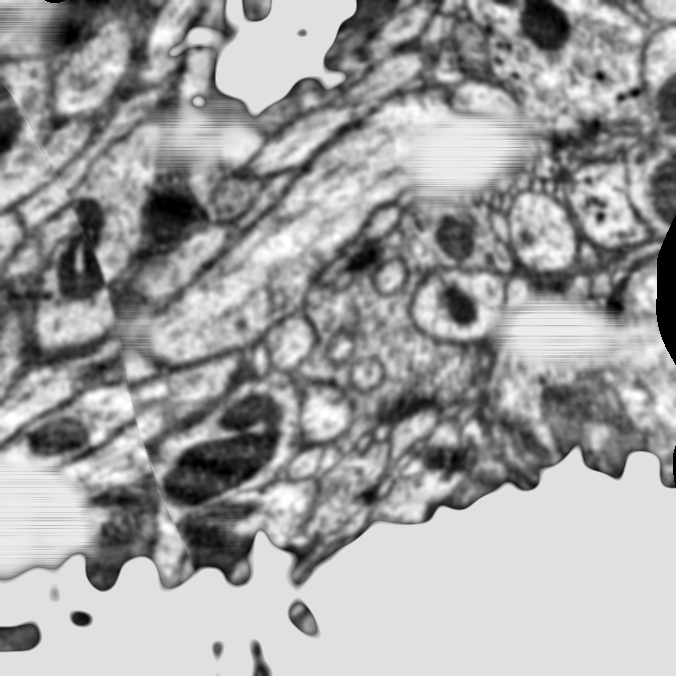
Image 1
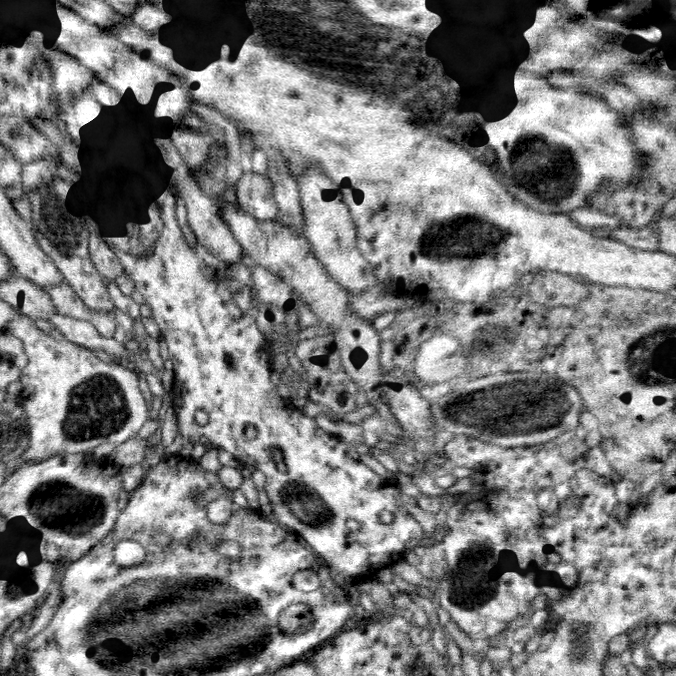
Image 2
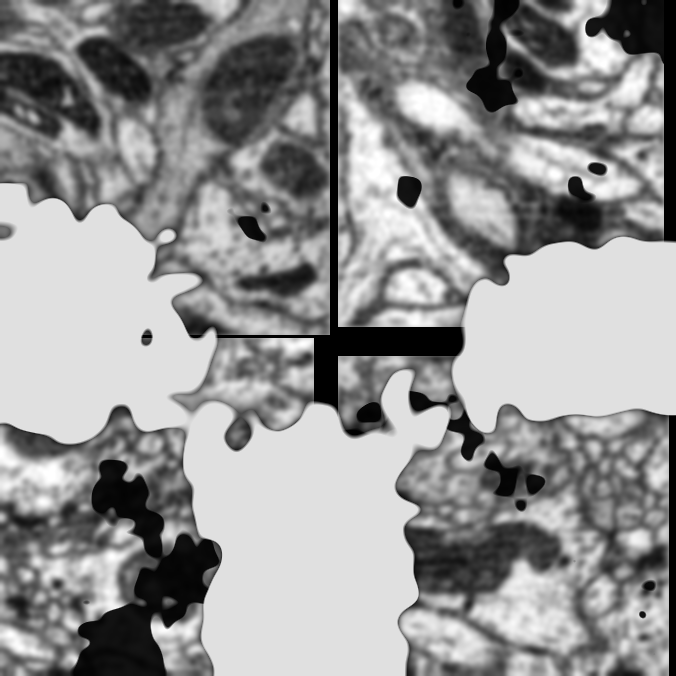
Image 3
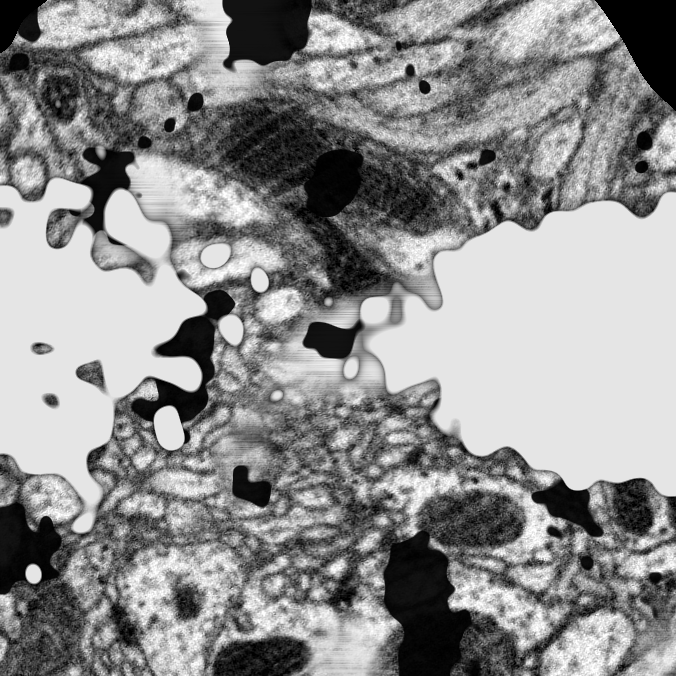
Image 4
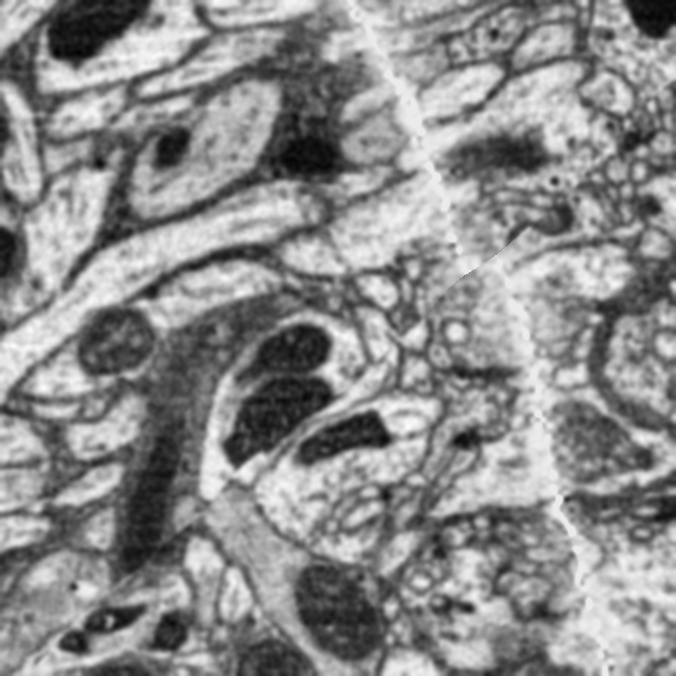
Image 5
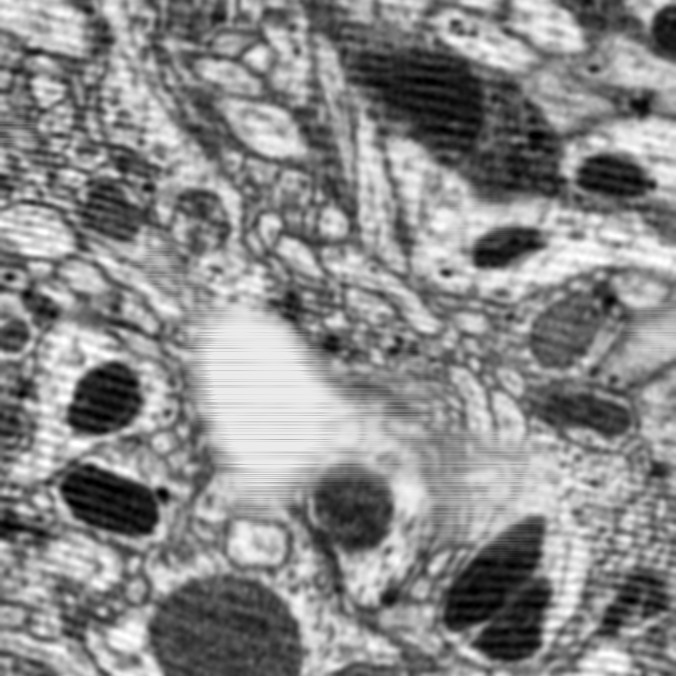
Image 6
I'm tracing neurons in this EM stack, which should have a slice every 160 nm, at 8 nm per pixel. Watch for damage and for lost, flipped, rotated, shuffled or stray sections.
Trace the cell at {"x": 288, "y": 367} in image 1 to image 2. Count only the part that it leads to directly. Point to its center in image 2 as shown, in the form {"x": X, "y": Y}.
{"x": 254, "y": 195}

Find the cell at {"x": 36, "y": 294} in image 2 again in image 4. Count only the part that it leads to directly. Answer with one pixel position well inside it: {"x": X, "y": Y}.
{"x": 148, "y": 506}

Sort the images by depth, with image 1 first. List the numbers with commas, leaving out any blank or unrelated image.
1, 5, 3, 4, 6, 2

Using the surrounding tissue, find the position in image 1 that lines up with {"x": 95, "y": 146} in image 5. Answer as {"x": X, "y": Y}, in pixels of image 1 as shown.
{"x": 18, "y": 260}

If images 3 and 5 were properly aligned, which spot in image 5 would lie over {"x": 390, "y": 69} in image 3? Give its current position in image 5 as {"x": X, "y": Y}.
{"x": 95, "y": 304}

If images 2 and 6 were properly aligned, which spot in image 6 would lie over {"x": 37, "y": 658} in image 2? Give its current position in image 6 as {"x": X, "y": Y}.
{"x": 120, "y": 651}

